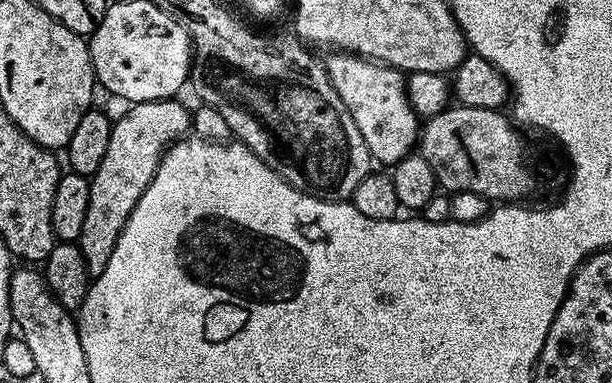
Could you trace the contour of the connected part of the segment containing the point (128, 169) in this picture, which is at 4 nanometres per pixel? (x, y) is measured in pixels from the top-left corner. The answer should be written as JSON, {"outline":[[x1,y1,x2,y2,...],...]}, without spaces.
{"outline":[[171,98,143,102,142,104,130,104,127,107,127,112,119,120,113,121,112,138,108,138,108,150,94,175,89,177,88,211,84,217,84,230,80,230,80,238,76,242,80,254,84,254,86,269,90,271,91,277,104,274,104,266,108,266,108,262,112,258,112,250,116,250,116,238,120,238,136,202,140,202,144,190,148,190,166,149,174,141,183,139,191,131,191,109,189,107,186,109,180,101,181,99]]}

